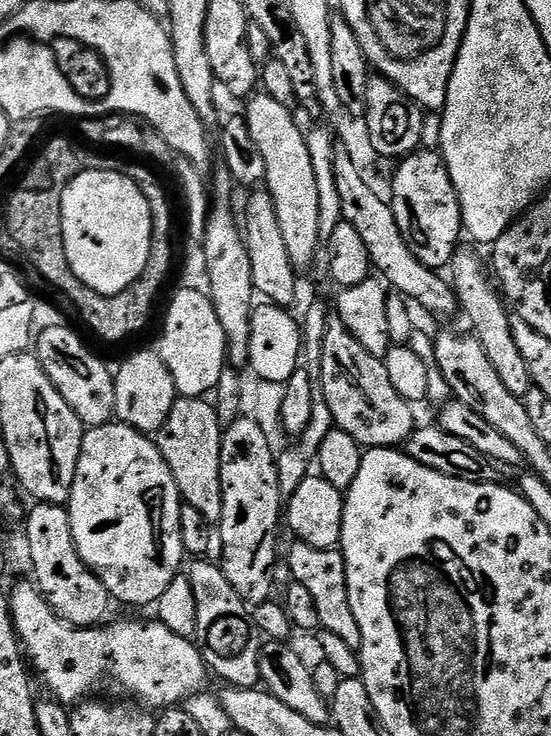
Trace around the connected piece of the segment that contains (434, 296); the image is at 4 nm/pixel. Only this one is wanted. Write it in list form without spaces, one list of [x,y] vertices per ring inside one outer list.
[[[337,147],[332,160],[343,223],[354,226],[354,230],[362,238],[373,269],[377,273],[381,272],[379,275],[386,281],[387,287],[403,294],[413,305],[421,304],[432,316],[457,315],[458,305],[451,283],[439,271],[427,268],[412,253],[410,246],[406,246],[406,238],[402,238],[402,230],[398,230],[398,218],[394,218],[392,205],[382,202],[362,182],[361,175],[350,162],[350,155],[344,148]]]

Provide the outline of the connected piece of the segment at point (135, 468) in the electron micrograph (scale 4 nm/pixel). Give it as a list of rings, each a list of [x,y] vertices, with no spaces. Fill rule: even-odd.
[[[119,422],[85,431],[66,507],[74,546],[84,565],[106,586],[113,601],[152,606],[166,594],[166,586],[174,582],[186,560],[179,526],[181,505],[178,486],[151,435]]]

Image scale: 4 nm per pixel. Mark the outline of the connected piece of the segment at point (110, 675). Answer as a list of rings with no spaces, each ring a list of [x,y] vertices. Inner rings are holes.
[[[31,579],[11,585],[10,603],[12,625],[16,628],[16,635],[27,663],[35,675],[36,672],[40,675],[40,680],[48,687],[48,692],[52,695],[49,697],[53,701],[65,706],[76,706],[94,688],[104,688],[107,684],[116,683],[120,684],[126,695],[133,696],[138,703],[145,704],[148,708],[156,708],[155,710],[164,710],[169,706],[179,705],[205,687],[206,660],[199,647],[189,637],[174,634],[165,624],[124,620],[116,625],[105,623],[103,626],[75,628],[73,624],[67,624],[53,612]]]

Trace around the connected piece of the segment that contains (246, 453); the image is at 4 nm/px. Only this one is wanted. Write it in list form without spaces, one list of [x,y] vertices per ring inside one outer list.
[[[239,418],[220,434],[220,489],[222,514],[218,563],[226,582],[249,606],[264,604],[273,595],[273,568],[278,561],[276,530],[282,522],[277,455],[272,453],[261,426]]]

